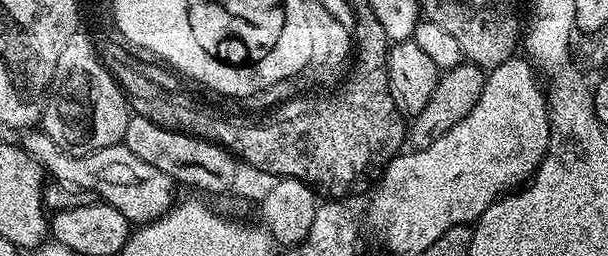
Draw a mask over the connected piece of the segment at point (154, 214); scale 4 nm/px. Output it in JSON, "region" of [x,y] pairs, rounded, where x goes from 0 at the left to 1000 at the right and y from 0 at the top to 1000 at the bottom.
{"region":[[[48,508],[31,547],[31,574],[63,641],[86,699],[122,719],[138,750],[158,758],[171,793],[181,797],[196,836],[202,836],[220,879],[230,883],[248,859],[263,859],[288,793],[285,734],[288,711],[275,680],[255,664],[248,633],[222,617],[204,559],[156,586],[150,602],[118,609],[104,570],[97,570],[72,508]]]}

